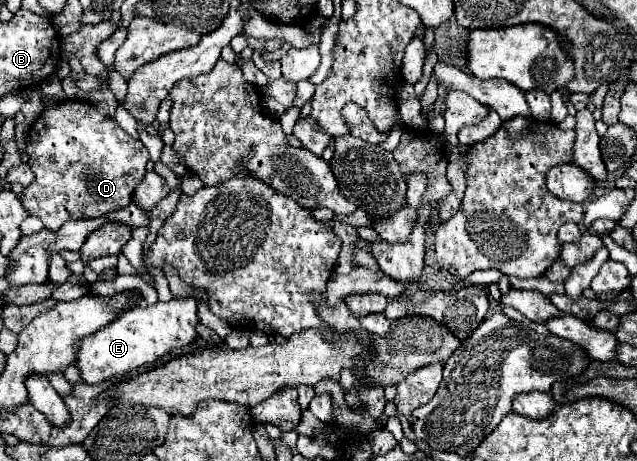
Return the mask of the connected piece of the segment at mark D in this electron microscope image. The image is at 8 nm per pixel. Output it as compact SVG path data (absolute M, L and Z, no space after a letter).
M66 100L40 114L28 132L28 158L34 182L24 189L20 201L24 208L30 210L30 214L36 214L44 222L48 230L58 230L68 220L100 218L126 208L132 200L134 188L146 172L146 162L150 160L146 146L128 136L114 118L102 116L94 106L78 100Z

